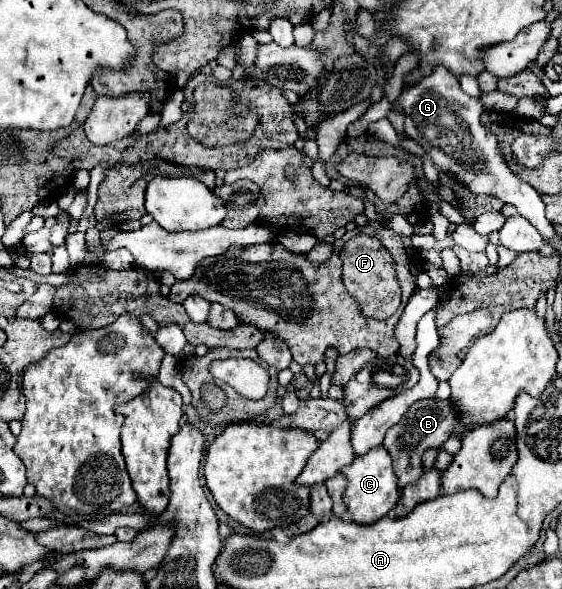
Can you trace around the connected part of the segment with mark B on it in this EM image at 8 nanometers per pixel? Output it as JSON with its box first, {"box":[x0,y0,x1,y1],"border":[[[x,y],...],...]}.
{"box":[382,398,454,490],"border":[[[426,398],[426,400],[414,402],[408,408],[408,412],[402,416],[402,420],[386,432],[382,446],[392,456],[394,474],[398,478],[398,490],[420,480],[420,476],[424,472],[422,454],[428,448],[434,448],[434,446],[440,446],[442,442],[446,442],[450,436],[450,430],[454,430],[454,410],[450,410],[450,400],[436,402],[434,398]]]}

